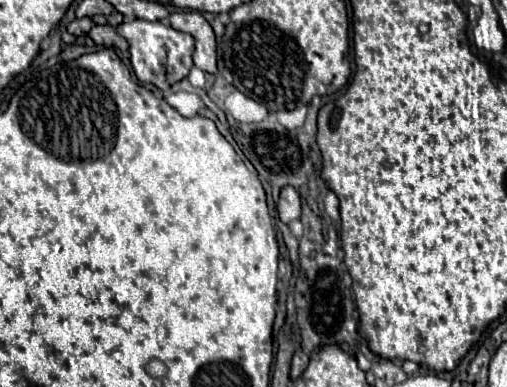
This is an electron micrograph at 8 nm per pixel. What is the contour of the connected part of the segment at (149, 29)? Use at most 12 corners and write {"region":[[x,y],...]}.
{"region":[[149,20],[117,26],[129,42],[131,66],[141,82],[171,88],[169,42],[193,38]]}

